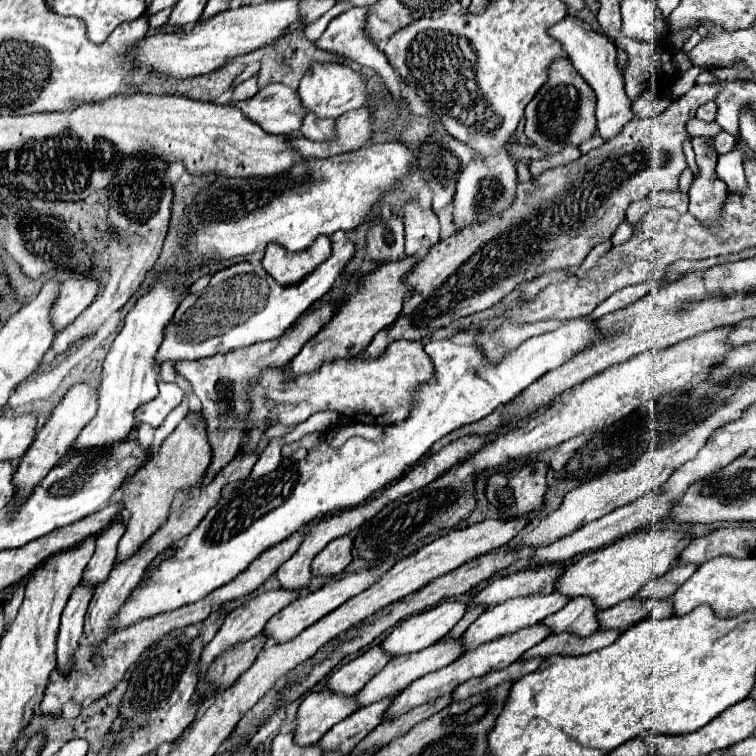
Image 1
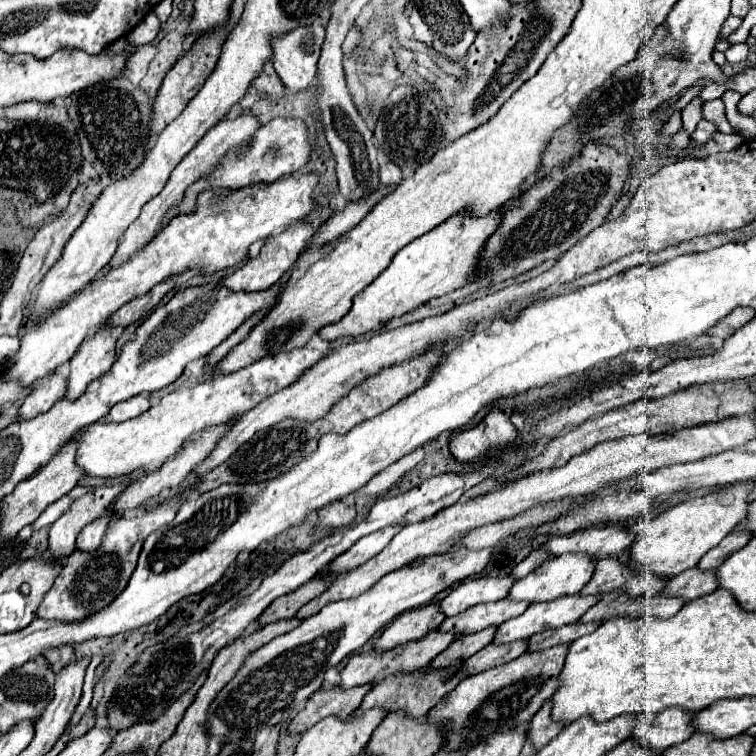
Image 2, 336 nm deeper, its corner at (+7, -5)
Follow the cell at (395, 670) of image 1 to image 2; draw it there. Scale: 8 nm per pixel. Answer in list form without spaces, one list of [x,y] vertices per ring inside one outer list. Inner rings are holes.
[[[509,598],[497,600],[497,602],[485,602],[479,606],[471,606],[469,610],[445,618],[441,624],[441,630],[455,630],[461,636],[473,634],[479,630],[485,630],[489,626],[501,626],[501,622],[507,622],[513,616],[523,614],[523,610],[529,608],[529,602],[513,602]]]

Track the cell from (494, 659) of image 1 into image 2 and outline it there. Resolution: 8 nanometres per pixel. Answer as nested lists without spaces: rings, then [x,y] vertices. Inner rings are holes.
[[[571,594],[565,598],[555,598],[553,602],[531,604],[521,616],[515,616],[509,622],[503,622],[493,642],[505,644],[515,640],[525,640],[549,628],[559,628],[559,626],[577,622],[593,604],[599,602],[599,598],[601,596]]]

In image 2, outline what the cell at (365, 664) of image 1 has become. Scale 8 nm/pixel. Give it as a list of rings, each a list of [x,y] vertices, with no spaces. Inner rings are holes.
[[[431,602],[427,606],[403,612],[389,624],[389,628],[383,632],[375,648],[389,650],[399,644],[423,638],[427,632],[439,628],[443,620],[445,620],[445,614],[441,612],[439,602]]]

